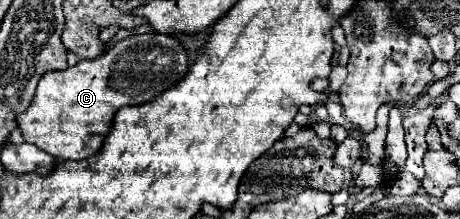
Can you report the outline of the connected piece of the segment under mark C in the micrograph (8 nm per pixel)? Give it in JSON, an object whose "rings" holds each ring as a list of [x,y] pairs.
{"rings":[[[145,32],[145,34],[131,34],[121,42],[115,42],[113,48],[109,48],[107,54],[95,60],[79,60],[75,66],[63,70],[63,72],[47,72],[43,80],[39,80],[39,88],[33,96],[31,106],[19,116],[17,124],[23,132],[25,142],[35,144],[37,148],[45,150],[47,154],[55,156],[57,160],[79,160],[79,158],[91,158],[95,156],[105,136],[111,130],[113,116],[119,108],[131,106],[131,104],[145,104],[155,100],[161,92],[175,86],[179,80],[187,76],[187,50],[185,46],[169,34],[157,34],[157,32]]]}

